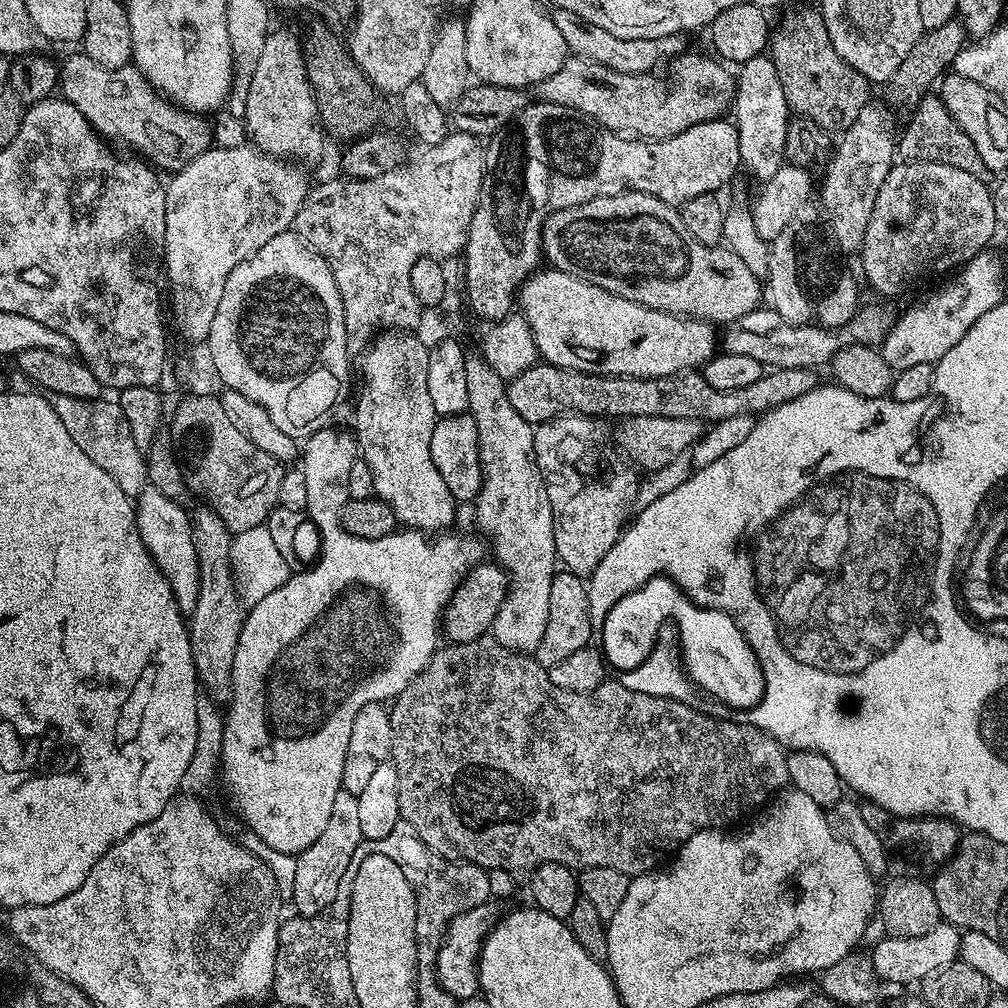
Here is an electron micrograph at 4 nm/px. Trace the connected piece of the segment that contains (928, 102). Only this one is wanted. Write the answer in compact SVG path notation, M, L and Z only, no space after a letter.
M926 94L917 102L916 107L911 109L908 125L903 125L898 136L898 152L905 161L915 162L925 160L935 164L945 164L946 166L958 166L958 170L966 170L966 174L974 174L974 178L984 180L989 175L986 162L982 162L982 154L966 138L962 126L946 110L946 106L941 102L939 95Z

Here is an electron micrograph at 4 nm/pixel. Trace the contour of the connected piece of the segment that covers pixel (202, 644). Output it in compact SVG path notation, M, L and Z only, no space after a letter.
M207 506L190 516L192 522L192 541L198 554L198 570L200 585L198 586L198 602L190 614L186 627L192 657L196 663L196 679L199 687L204 688L209 697L217 705L227 705L232 699L232 667L234 666L234 650L238 650L238 634L244 625L246 615L242 607L240 593L236 590L236 579L232 577L230 550L233 533Z

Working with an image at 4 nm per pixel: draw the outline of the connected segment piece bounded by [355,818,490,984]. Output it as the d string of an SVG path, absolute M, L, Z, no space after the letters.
M403 818L395 824L394 828L390 830L386 837L380 839L361 840L355 851L358 858L374 855L380 853L391 858L396 865L402 869L406 879L412 886L416 893L416 932L417 938L417 964L418 964L418 977L421 980L430 980L430 970L436 967L436 952L439 950L440 941L438 938L442 937L445 930L448 928L454 913L465 912L479 904L487 904L490 900L490 878L487 871L479 868L477 864L466 864L460 862L453 862L439 856L429 850L421 839L417 836L417 831Z

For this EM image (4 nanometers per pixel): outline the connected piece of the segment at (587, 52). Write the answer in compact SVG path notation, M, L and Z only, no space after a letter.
M556 8L551 13L554 26L562 33L569 53L583 56L590 62L598 62L598 66L606 66L610 70L618 70L618 74L652 74L657 71L659 64L675 61L685 55L685 37L681 34L670 34L662 38L618 38L614 34L602 30L602 26L594 26L586 22L581 16Z

